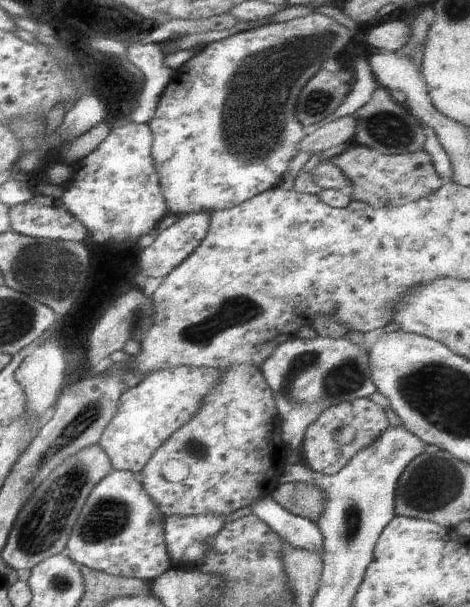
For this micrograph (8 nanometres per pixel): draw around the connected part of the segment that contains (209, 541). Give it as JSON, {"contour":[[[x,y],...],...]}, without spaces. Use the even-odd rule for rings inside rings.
{"contour":[[[170,516],[164,519],[165,545],[170,563],[175,567],[191,564],[202,560],[212,549],[215,536],[223,529],[225,516]]]}

